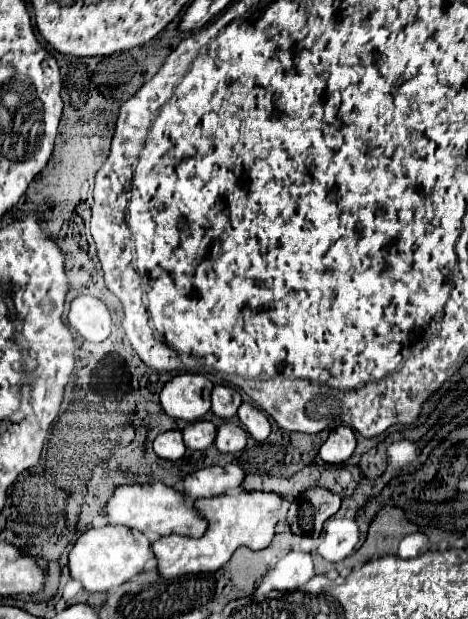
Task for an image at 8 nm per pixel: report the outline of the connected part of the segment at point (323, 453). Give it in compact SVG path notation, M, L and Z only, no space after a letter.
M339 425L329 433L327 441L321 445L319 457L327 463L333 463L333 465L345 463L351 457L353 449L355 449L355 443L357 441L355 441L353 431L345 425Z

